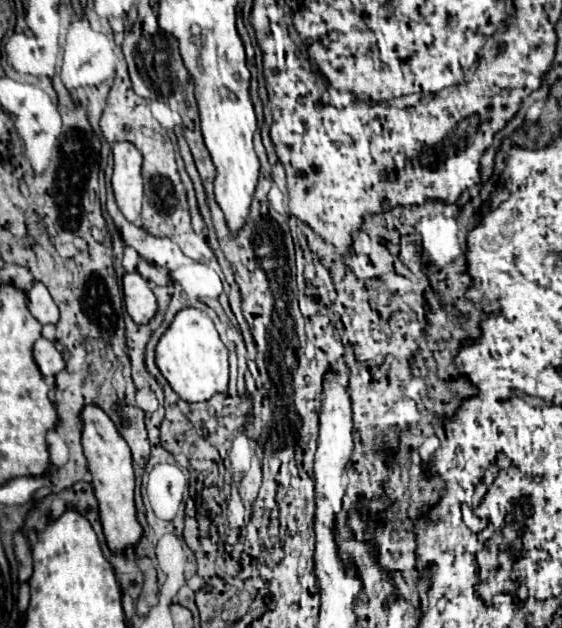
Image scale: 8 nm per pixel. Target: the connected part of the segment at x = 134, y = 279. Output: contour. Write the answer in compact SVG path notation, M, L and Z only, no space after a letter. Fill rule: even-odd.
M139 272L125 274L123 294L125 294L125 308L129 316L135 320L135 324L147 324L157 310L157 300L151 288L147 286L147 280L143 280Z

